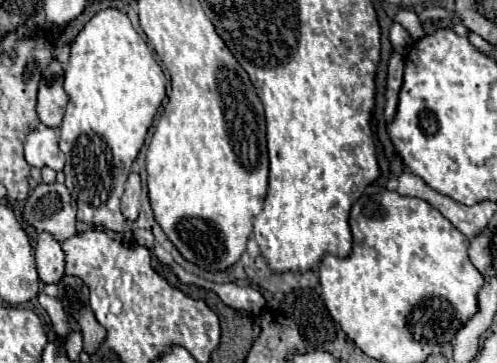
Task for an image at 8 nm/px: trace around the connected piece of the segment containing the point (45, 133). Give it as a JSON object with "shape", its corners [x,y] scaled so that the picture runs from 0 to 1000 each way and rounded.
{"shape":[[[82,339],[66,366],[54,372],[54,394],[50,394],[54,449],[78,466],[95,455],[111,471],[123,471],[131,455],[131,427],[115,405],[115,388],[119,388],[115,355]]]}

